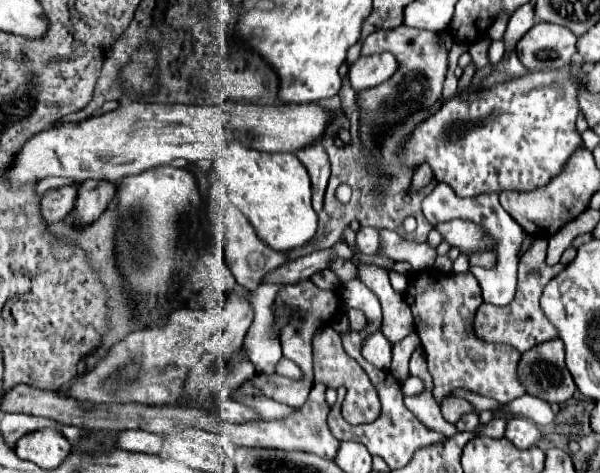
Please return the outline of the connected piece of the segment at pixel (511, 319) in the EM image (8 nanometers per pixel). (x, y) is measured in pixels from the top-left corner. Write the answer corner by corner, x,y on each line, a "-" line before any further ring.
537,238
533,242
533,246
521,256
519,260
519,278
517,278
517,292
513,302
509,302
507,306
495,306
495,304
483,304
477,310
475,316
475,330
477,334
487,340
487,342
501,342
501,344
511,344
515,346
519,352
529,350
531,346
557,338
557,330
549,324
549,320
545,318
545,314
539,308
539,296
545,288
545,284
559,274
559,270
563,268
563,264
555,264
555,266
547,266
546,252
548,241
543,238

